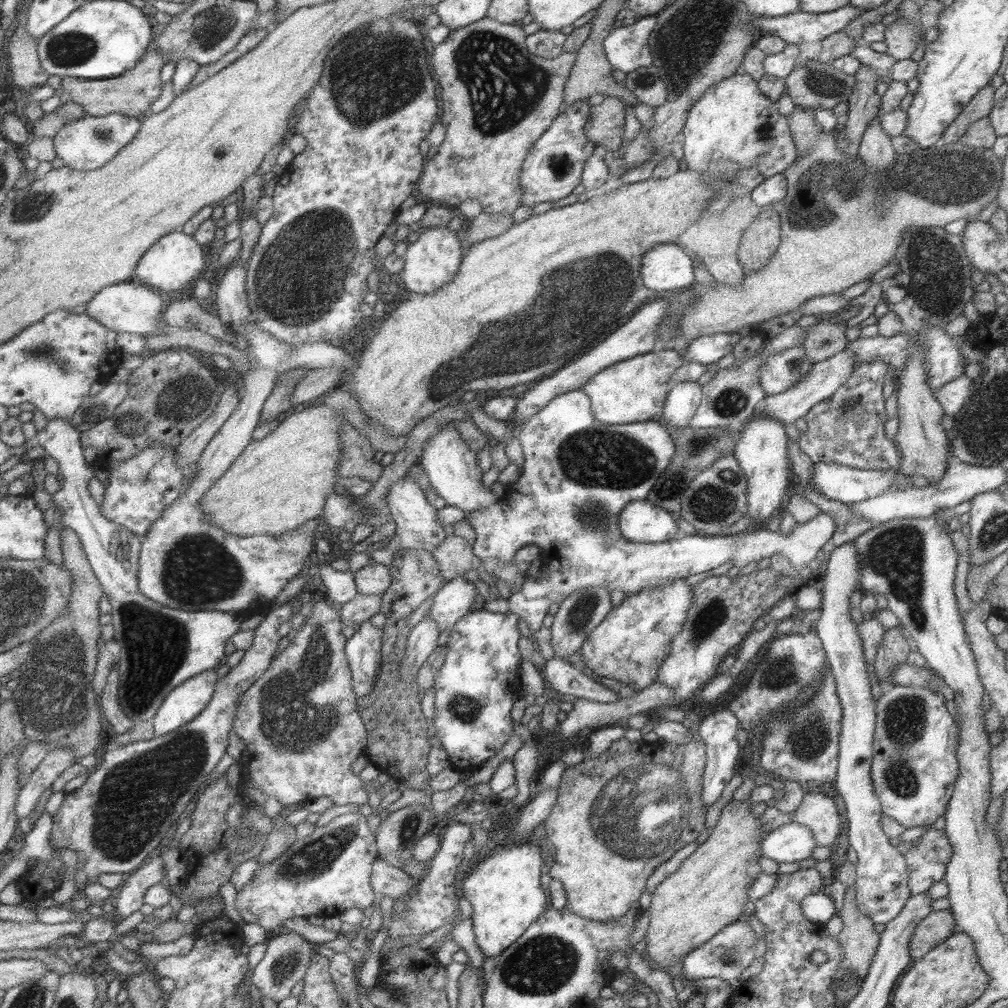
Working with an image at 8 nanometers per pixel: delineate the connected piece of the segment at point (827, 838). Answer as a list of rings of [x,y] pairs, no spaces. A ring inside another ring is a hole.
[[[805,791],[793,814],[797,824],[810,830],[816,846],[831,846],[840,834],[841,818],[833,799],[825,794]]]

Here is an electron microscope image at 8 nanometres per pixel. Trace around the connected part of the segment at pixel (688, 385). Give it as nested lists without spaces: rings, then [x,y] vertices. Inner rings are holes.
[[[679,382],[668,390],[661,418],[667,423],[667,427],[685,429],[693,419],[700,401],[701,386],[697,382]]]

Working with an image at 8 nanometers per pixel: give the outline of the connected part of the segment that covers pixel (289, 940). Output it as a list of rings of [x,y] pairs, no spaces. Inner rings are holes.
[[[282,929],[267,939],[264,955],[251,970],[249,980],[258,990],[259,995],[279,1003],[289,997],[291,988],[302,980],[314,953],[312,944],[302,938],[300,933]]]

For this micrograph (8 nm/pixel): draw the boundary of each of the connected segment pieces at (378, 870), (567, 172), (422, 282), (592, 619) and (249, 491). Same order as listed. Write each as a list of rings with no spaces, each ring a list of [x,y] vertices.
[[[375,856],[371,863],[370,886],[377,897],[389,897],[395,900],[399,897],[411,895],[411,888],[416,884],[410,874],[399,867],[387,865],[379,856]]]
[[[579,99],[568,104],[529,147],[519,173],[519,186],[522,190],[521,205],[533,207],[540,202],[554,202],[565,198],[581,183],[583,165],[596,146],[584,133],[591,107],[587,99]]]
[[[429,226],[429,229],[420,233],[414,242],[407,245],[402,272],[398,274],[403,293],[429,294],[447,284],[459,268],[462,253],[462,244],[455,232],[448,230],[446,226]]]
[[[601,587],[580,588],[563,598],[550,626],[553,657],[573,660],[587,634],[596,628],[611,607],[609,592]]]
[[[329,406],[299,408],[291,416],[279,422],[279,426],[263,440],[249,442],[236,460],[201,497],[199,510],[207,514],[209,524],[217,526],[223,533],[240,537],[253,535],[283,535],[295,531],[299,525],[320,520],[327,495],[333,492],[335,477],[338,475],[341,444],[339,444],[339,425],[345,423],[343,414]]]

